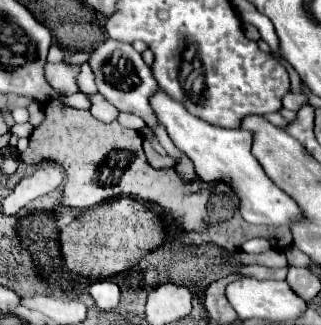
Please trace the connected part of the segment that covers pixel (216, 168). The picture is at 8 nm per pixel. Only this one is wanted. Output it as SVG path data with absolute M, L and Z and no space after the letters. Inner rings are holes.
M157 90L157 94L151 98L151 106L157 112L161 124L165 126L169 138L175 142L175 146L181 148L193 160L201 180L223 182L237 194L243 220L247 220L249 224L283 224L283 226L303 220L299 204L295 204L295 200L289 200L289 196L281 188L277 188L277 184L273 184L273 180L263 172L259 160L255 160L255 156L251 154L253 144L251 132L243 128L225 130L219 126L211 126L189 114L183 104L175 102L161 90Z

